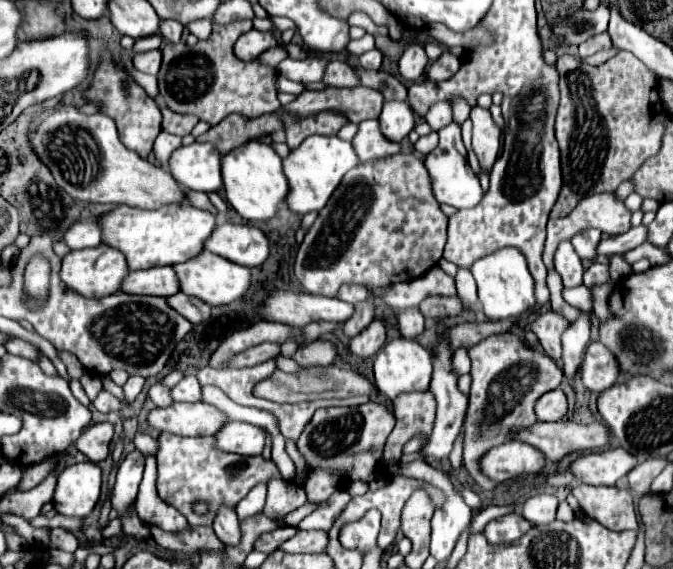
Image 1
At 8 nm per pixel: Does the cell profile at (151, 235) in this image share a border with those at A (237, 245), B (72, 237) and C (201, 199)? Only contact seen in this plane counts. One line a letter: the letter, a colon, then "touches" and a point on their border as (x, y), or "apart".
A: touches (211, 234)
B: touches (101, 229)
C: touches (202, 208)

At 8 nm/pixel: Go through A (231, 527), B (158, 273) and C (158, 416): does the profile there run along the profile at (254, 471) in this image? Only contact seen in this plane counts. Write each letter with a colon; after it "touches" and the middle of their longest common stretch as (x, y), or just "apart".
A: touches (217, 509)
B: apart
C: touches (186, 436)

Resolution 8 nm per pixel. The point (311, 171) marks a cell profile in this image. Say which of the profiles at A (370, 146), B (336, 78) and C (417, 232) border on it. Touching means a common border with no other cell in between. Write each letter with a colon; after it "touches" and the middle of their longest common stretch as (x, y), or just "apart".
A: touches (356, 151)
B: apart
C: touches (338, 186)

